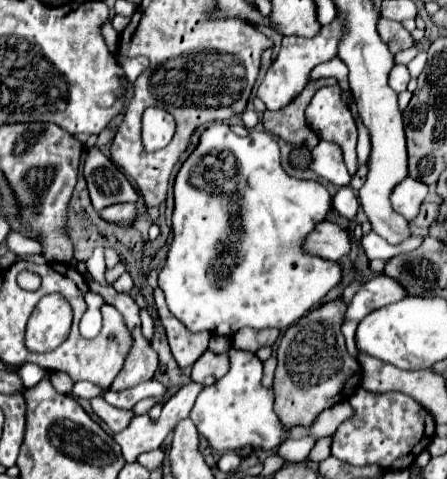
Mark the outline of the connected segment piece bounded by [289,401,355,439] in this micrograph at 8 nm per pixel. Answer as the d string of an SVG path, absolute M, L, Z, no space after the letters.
M343 401L343 403L339 403L339 405L335 405L335 407L329 407L327 411L323 411L323 413L311 423L311 427L295 425L295 427L291 429L289 439L301 437L301 435L303 435L303 437L305 437L305 435L325 437L325 435L329 435L329 433L335 433L335 429L337 429L343 421L351 419L353 415L355 415L353 407L351 407L347 401Z

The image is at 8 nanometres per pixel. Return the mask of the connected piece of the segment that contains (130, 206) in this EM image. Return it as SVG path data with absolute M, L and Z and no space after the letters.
M117 203L117 205L103 209L99 215L101 215L101 219L105 219L109 223L131 225L135 221L135 217L139 215L139 209L135 203Z

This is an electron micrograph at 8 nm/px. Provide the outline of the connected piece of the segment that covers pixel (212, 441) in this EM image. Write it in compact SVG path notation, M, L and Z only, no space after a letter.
M237 347L227 349L229 373L215 385L205 387L191 411L191 421L197 431L217 451L239 451L245 447L273 449L287 439L287 427L283 427L273 411L273 391L261 387L263 363L251 351Z

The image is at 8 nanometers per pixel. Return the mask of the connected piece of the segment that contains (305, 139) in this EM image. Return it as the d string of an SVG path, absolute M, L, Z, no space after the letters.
M335 79L309 81L309 85L287 107L283 107L283 111L275 111L275 113L273 111L265 111L263 113L265 129L269 133L285 139L291 145L313 149L319 143L319 137L315 137L311 127L307 127L305 109L311 103L311 99L317 93L317 89L321 89L325 85L333 85L333 83L337 83L337 81Z

